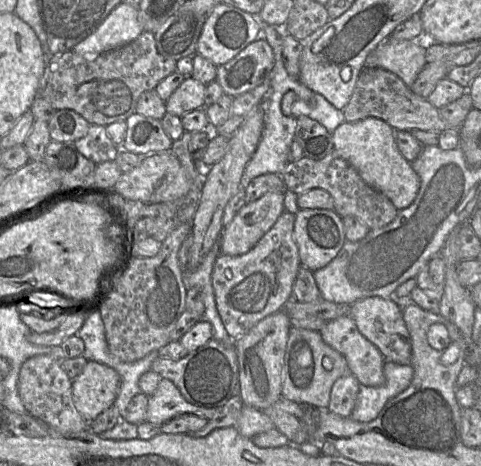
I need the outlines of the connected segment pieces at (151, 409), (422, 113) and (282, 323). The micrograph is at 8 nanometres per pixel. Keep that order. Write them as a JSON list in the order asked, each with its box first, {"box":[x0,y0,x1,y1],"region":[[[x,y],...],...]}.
[{"box":[146,378,219,426],"region":[[[161,378],[156,391],[149,396],[146,422],[161,426],[182,414],[193,414],[210,420],[219,410],[209,410],[192,405],[185,400],[172,381]]]},{"box":[342,67,457,131],"region":[[[380,67],[363,68],[352,96],[342,111],[347,122],[357,122],[367,117],[374,117],[385,121],[395,131],[457,130],[441,118],[439,110],[427,99],[414,94],[397,75]]]},{"box":[234,309,291,410],"region":[[[284,309],[275,312],[234,340],[238,357],[240,397],[244,405],[264,410],[282,397],[282,370],[291,320]]]}]

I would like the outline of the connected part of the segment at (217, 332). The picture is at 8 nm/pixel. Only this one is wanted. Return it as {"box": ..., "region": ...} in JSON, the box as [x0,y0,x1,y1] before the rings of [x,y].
{"box":[184,240,232,343],"region":[[[216,240],[213,247],[195,271],[184,271],[184,285],[187,290],[195,288],[200,291],[205,307],[201,320],[206,320],[211,323],[213,327],[213,339],[223,343],[232,343],[232,338],[227,333],[218,313],[211,281],[214,262],[218,253],[219,246],[217,246]]]}

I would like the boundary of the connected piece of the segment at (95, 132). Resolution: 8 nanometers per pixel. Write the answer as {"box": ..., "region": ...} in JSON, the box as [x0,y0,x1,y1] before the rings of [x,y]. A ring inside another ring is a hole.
{"box":[74,124,121,164],"region":[[[90,124],[87,134],[74,143],[78,151],[95,164],[115,161],[121,148],[113,143],[105,126],[95,124]]]}

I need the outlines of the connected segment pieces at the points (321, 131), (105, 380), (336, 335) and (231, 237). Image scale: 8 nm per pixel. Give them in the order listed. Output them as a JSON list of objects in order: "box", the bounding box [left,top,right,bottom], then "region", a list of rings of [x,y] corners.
[{"box":[295,116,333,160],"region":[[[300,116],[295,137],[302,148],[304,157],[320,160],[333,150],[332,134],[318,121]]]},{"box":[72,361,121,423],"region":[[[88,361],[81,374],[72,382],[74,406],[88,423],[92,422],[115,403],[120,385],[121,378],[113,368],[95,361]]]},{"box":[319,316,385,387],"region":[[[351,316],[330,320],[319,332],[326,344],[343,355],[361,385],[378,387],[384,384],[385,359],[377,347],[359,332]]]},{"box":[220,191,284,256],"region":[[[270,191],[253,202],[245,203],[233,220],[222,230],[220,254],[239,256],[252,249],[284,211],[284,197],[284,193]]]}]

